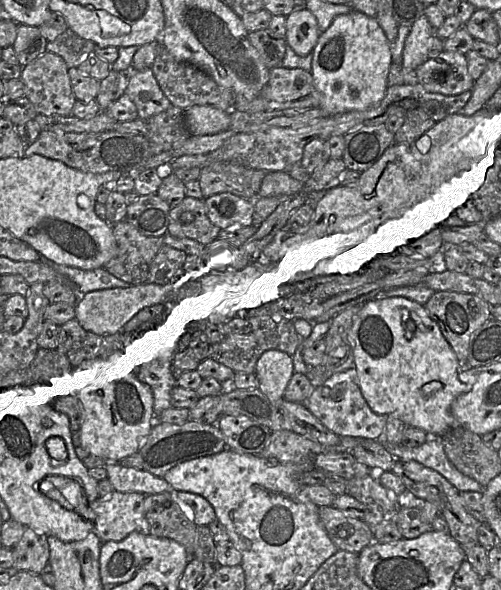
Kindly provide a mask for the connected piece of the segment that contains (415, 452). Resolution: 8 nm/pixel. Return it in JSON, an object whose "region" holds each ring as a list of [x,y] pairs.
{"region":[[[384,437],[378,440],[399,461],[417,461],[431,468],[445,477],[458,491],[478,491],[484,493],[476,480],[462,474],[447,458],[443,443],[438,438],[432,438],[417,447],[408,447],[402,444],[392,444],[385,441]]]}

